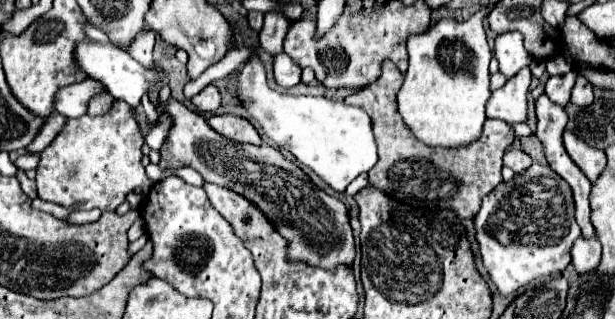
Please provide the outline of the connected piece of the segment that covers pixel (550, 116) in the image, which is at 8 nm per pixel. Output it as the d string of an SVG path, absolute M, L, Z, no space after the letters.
M540 95L536 99L536 117L538 117L538 129L536 129L536 135L538 139L542 141L544 145L544 153L546 153L546 159L548 159L548 165L562 177L568 181L568 185L572 187L574 191L574 201L576 201L576 221L582 229L582 235L584 237L596 237L594 233L594 227L592 227L592 221L590 221L590 189L592 189L592 183L584 177L584 173L574 165L574 161L570 161L564 145L562 145L562 133L564 133L564 127L568 123L568 115L566 111L560 107L560 105L554 105L546 95Z

